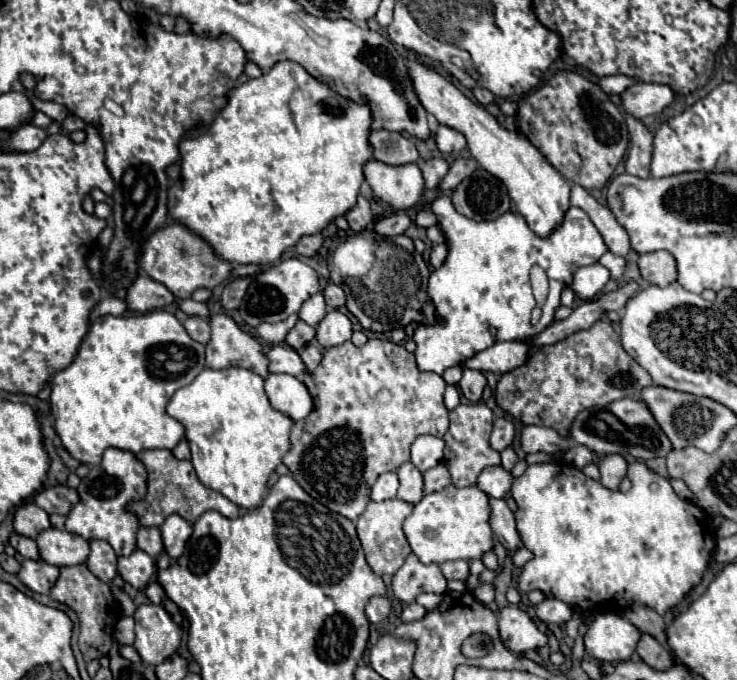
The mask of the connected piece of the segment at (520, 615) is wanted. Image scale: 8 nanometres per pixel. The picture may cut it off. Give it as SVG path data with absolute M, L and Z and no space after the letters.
M509 604L499 612L499 632L503 644L511 652L537 650L547 644L547 636L535 626L527 612Z

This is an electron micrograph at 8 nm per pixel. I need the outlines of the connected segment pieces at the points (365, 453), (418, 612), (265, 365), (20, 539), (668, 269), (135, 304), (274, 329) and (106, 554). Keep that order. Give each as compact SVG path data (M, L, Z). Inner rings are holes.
M369 340L365 346L355 346L353 342L345 342L341 346L335 346L331 350L325 350L323 354L323 360L321 364L317 366L317 370L313 372L307 372L303 376L303 384L309 388L309 392L313 394L313 400L315 400L315 408L313 412L303 420L303 422L295 422L293 424L293 430L291 430L291 450L289 454L283 458L283 464L291 470L293 478L299 482L299 486L311 494L313 498L317 498L317 502L321 502L323 506L327 506L331 512L337 512L349 520L357 520L363 510L367 508L369 504L369 494L371 494L371 486L375 484L375 480L383 474L383 472L395 472L401 464L405 464L409 460L409 446L415 442L415 438L419 438L421 434L433 434L433 436L443 436L449 428L449 410L445 408L443 404L443 392L445 392L445 380L443 376L439 374L433 374L433 372L419 372L417 370L417 364L415 364L415 356L411 352L405 350L403 344L393 344L389 340Z
M411 602L403 608L403 614L401 614L401 620L403 622L415 622L415 620L421 620L423 616L427 614L427 610L423 606L419 606L417 602Z
M211 314L207 366L213 370L237 366L263 378L269 376L269 360L263 346L251 334L243 332L227 314Z
M13 534L9 544L23 556L23 558L31 558L31 560L39 560L39 550L37 550L37 542L27 538L27 536L21 536L21 534Z
M657 250L639 256L639 270L645 280L657 286L667 286L677 280L675 258L667 250Z
M139 274L137 280L127 288L125 304L127 310L133 312L149 312L149 310L161 310L175 302L175 296L165 290L159 282L153 282L149 276Z
M293 314L293 316L289 316L287 320L277 322L277 324L263 322L263 324L259 324L259 326L255 328L255 332L257 332L257 336L259 336L261 340L265 340L265 342L269 342L269 344L281 344L281 342L285 340L287 332L295 326L297 320L299 320L299 318Z
M91 540L91 552L87 558L89 570L103 582L111 582L117 576L117 554L105 540Z

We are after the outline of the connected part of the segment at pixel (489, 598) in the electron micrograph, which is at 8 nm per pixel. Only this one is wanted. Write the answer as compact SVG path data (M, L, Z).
M482 583L474 591L475 598L481 603L490 604L494 601L493 584Z

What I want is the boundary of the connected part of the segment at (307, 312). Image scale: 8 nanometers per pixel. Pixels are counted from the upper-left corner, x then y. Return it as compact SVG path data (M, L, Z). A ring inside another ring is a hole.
M321 292L315 294L315 296L311 296L311 298L301 306L301 310L299 310L299 318L301 318L303 322L307 322L309 326L313 326L313 328L325 318L325 314L327 314L327 304L325 304Z

